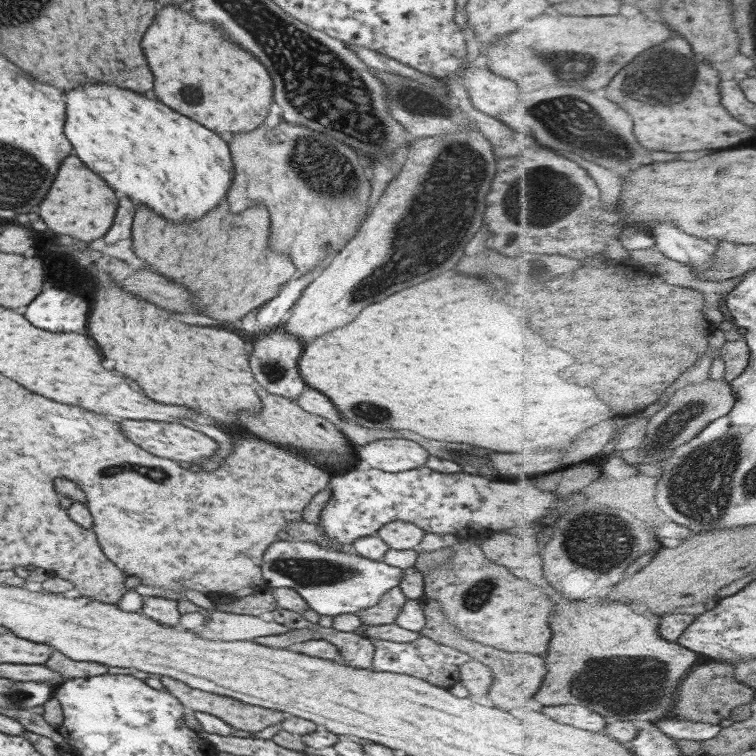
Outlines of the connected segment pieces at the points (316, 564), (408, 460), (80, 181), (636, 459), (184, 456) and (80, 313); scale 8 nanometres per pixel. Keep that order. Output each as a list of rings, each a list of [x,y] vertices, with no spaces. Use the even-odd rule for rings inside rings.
[[[281,537],[263,554],[265,586],[292,588],[319,615],[354,614],[376,605],[388,590],[399,586],[402,569],[372,561],[358,554],[329,549],[313,542],[296,542]]]
[[[392,438],[362,443],[357,456],[367,468],[397,473],[423,467],[430,454],[421,444]]]
[[[68,156],[58,170],[52,190],[38,208],[48,228],[52,228],[58,234],[66,234],[88,242],[102,238],[110,230],[118,208],[118,198],[98,174],[92,174],[92,170],[88,170],[76,156]]]
[[[724,379],[715,381],[706,380],[688,384],[667,399],[665,406],[650,417],[650,426],[644,444],[636,448],[621,451],[620,457],[629,465],[638,467],[639,464],[660,464],[666,460],[674,450],[692,442],[699,434],[704,432],[713,422],[730,414],[736,406],[737,396],[731,383]]]
[[[123,419],[118,420],[118,423],[119,429],[123,431],[128,440],[160,458],[172,459],[176,462],[198,463],[202,459],[211,457],[219,449],[219,444],[214,439],[200,431],[193,430],[191,427],[186,427],[180,422]]]
[[[58,288],[44,290],[28,308],[26,320],[48,332],[82,332],[88,320],[88,304]]]

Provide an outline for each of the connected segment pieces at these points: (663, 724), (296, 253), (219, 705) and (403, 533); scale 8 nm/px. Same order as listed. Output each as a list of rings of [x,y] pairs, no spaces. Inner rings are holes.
[[[666,718],[655,722],[666,734],[680,740],[712,740],[722,732],[723,726],[708,724],[707,722],[696,722],[680,720],[676,718]]]
[[[280,122],[274,130],[264,126],[246,134],[234,134],[236,136],[230,142],[235,168],[228,192],[230,212],[244,212],[248,206],[262,202],[270,212],[272,248],[284,250],[300,276],[320,266],[326,258],[334,258],[356,234],[368,212],[370,182],[354,150],[334,138],[288,122]],[[294,140],[298,144],[306,140],[312,150],[292,150]],[[264,142],[270,142],[270,148],[264,146]],[[284,146],[288,150],[282,150]],[[256,172],[260,176],[256,176]]]
[[[162,678],[161,683],[164,688],[172,694],[177,700],[180,700],[184,706],[192,708],[193,711],[211,714],[212,716],[221,718],[226,724],[233,726],[237,730],[246,730],[246,732],[260,732],[268,726],[280,725],[286,718],[287,714],[274,709],[267,709],[260,706],[251,706],[240,702],[234,698],[220,696],[220,694],[212,694],[203,690],[196,690],[175,678]]]
[[[406,521],[389,522],[376,532],[390,549],[399,551],[417,548],[425,533],[419,526]]]

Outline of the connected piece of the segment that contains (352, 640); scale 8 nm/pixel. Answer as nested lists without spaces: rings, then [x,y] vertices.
[[[333,627],[320,630],[322,639],[331,642],[338,648],[344,665],[357,669],[371,669],[375,646],[368,638],[358,636],[353,632],[341,632]]]

